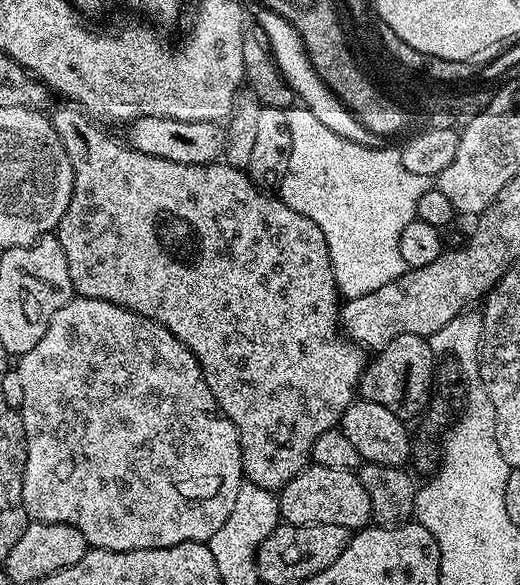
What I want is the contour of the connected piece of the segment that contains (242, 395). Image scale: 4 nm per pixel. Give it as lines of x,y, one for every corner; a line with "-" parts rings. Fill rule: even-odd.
71,104
60,105
64,106
51,111
50,117
54,132
58,132
58,140
62,140
66,147
66,156
70,156
70,168
74,168
74,192
70,196
70,204
66,204
62,220
55,228
54,236
62,244
62,252
66,252
66,268
70,268
73,291
79,297
106,300
110,304
118,304
130,312
146,316
162,324
162,328
166,328
179,342
186,344
188,351
198,360
219,413
229,418
240,434
240,455
245,479
258,484
258,488
263,490
283,490
286,483
297,478
304,471
304,467
309,465
314,440
318,440
322,432
339,427
341,416
357,397
360,378
366,365
365,351
338,333
342,295
336,288
322,228
318,228
314,220
302,216
302,212
294,212
294,208
290,208
275,193
265,192
245,171
228,166
224,160
205,166
174,164
174,160
162,160
158,156
143,154
123,141
115,142
104,131
107,129
97,125
83,110

